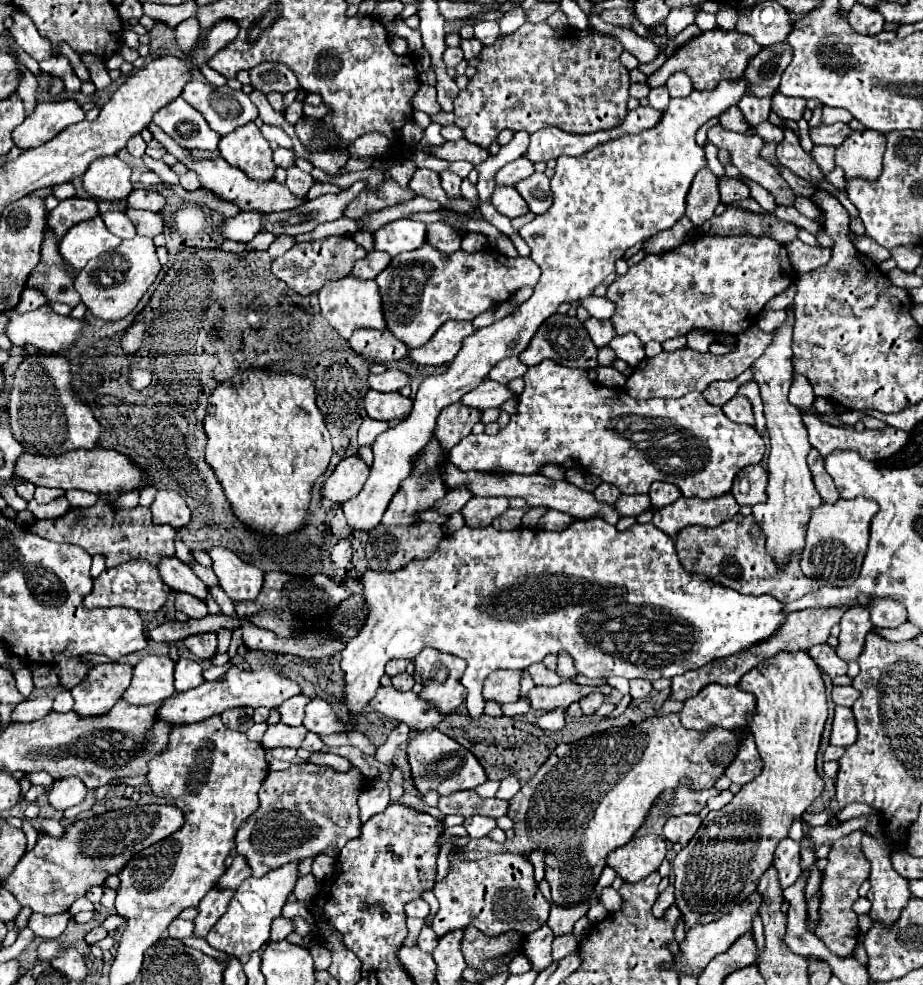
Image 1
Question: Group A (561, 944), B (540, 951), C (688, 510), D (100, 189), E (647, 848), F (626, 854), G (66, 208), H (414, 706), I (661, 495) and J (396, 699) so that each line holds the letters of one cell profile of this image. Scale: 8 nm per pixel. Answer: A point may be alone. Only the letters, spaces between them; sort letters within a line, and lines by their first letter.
A
B
C
D
E F
G
H J
I

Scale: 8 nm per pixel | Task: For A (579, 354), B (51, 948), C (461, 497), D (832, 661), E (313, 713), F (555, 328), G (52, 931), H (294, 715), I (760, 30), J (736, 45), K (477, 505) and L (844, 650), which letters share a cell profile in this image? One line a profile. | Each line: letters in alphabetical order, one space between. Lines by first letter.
A F
B
C
D
E
G
H
I
J
K
L

